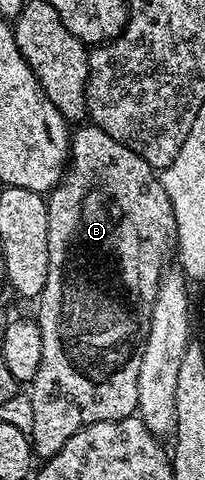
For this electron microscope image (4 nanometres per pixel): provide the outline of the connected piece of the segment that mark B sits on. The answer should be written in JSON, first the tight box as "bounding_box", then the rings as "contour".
{"bounding_box":[28,122,176,458],"contour":[[[93,122],[83,123],[73,129],[70,137],[70,158],[66,162],[66,170],[62,180],[51,188],[46,196],[46,209],[48,210],[48,282],[44,282],[44,290],[36,297],[38,313],[36,319],[40,326],[40,338],[44,338],[44,354],[40,358],[40,370],[36,370],[36,378],[29,385],[28,395],[32,402],[32,430],[28,433],[35,457],[49,458],[55,456],[82,428],[87,428],[96,422],[109,420],[123,420],[135,415],[138,410],[138,379],[140,378],[140,358],[144,354],[144,346],[148,338],[148,330],[152,322],[152,306],[156,302],[158,283],[164,269],[167,267],[166,259],[171,259],[176,248],[176,218],[172,202],[164,190],[159,173],[140,154],[128,150],[116,138],[104,134]]]}

